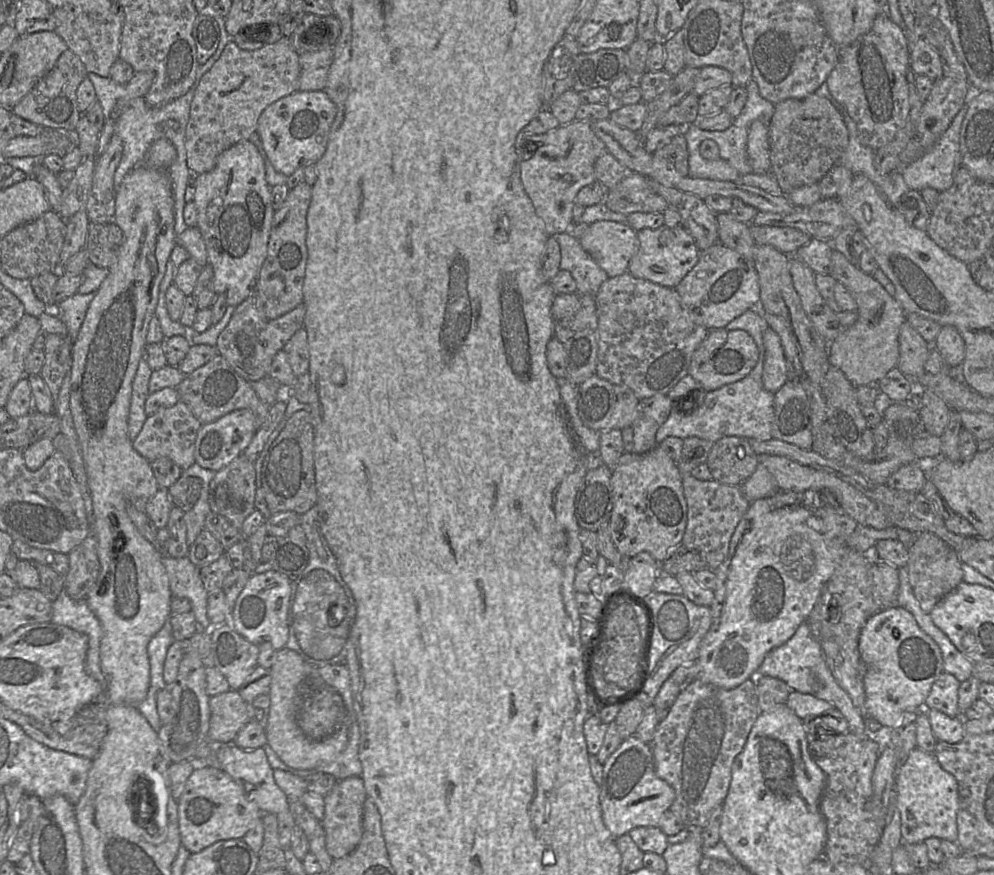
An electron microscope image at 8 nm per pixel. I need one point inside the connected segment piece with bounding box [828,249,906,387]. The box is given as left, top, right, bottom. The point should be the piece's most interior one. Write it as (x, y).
(865, 352)

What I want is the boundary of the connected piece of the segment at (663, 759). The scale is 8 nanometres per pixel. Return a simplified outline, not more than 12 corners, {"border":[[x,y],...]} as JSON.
{"border":[[696,678],[649,743],[669,810],[703,828],[760,713],[755,678]]}

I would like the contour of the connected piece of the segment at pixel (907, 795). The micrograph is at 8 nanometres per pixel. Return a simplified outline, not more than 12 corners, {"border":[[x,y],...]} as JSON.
{"border":[[934,753],[899,764],[903,844],[957,842],[958,784]]}

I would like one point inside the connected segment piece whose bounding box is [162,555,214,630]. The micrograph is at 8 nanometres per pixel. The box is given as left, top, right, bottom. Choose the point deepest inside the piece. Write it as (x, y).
(184, 577)

